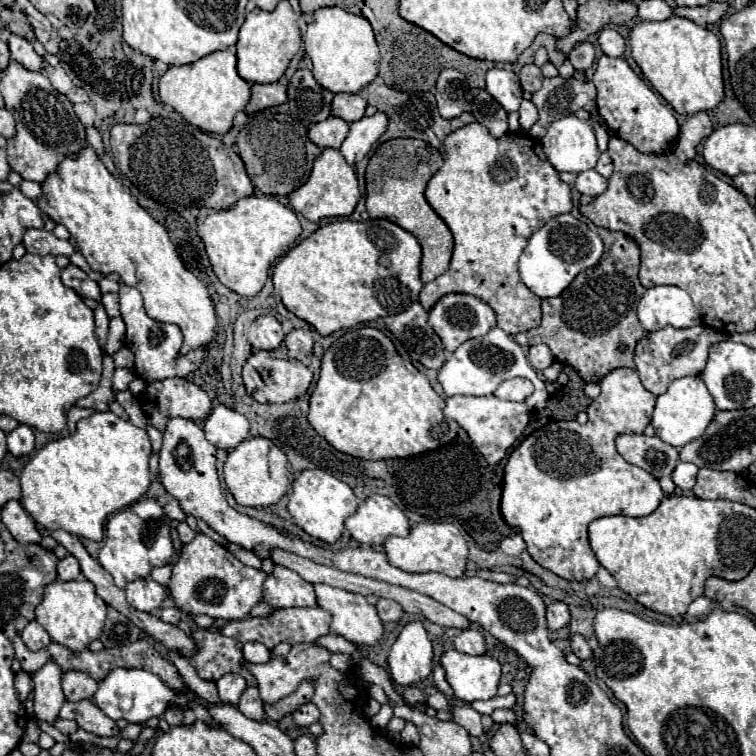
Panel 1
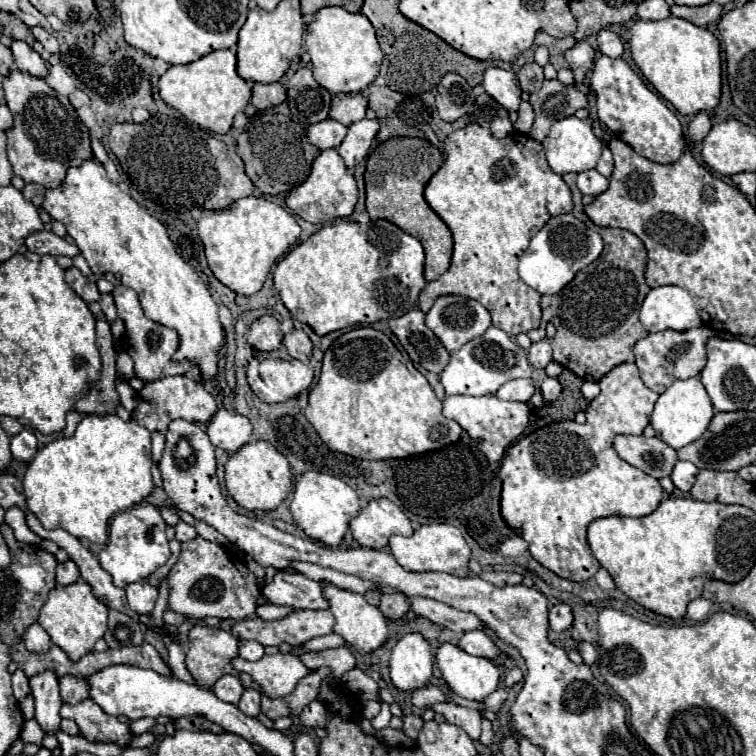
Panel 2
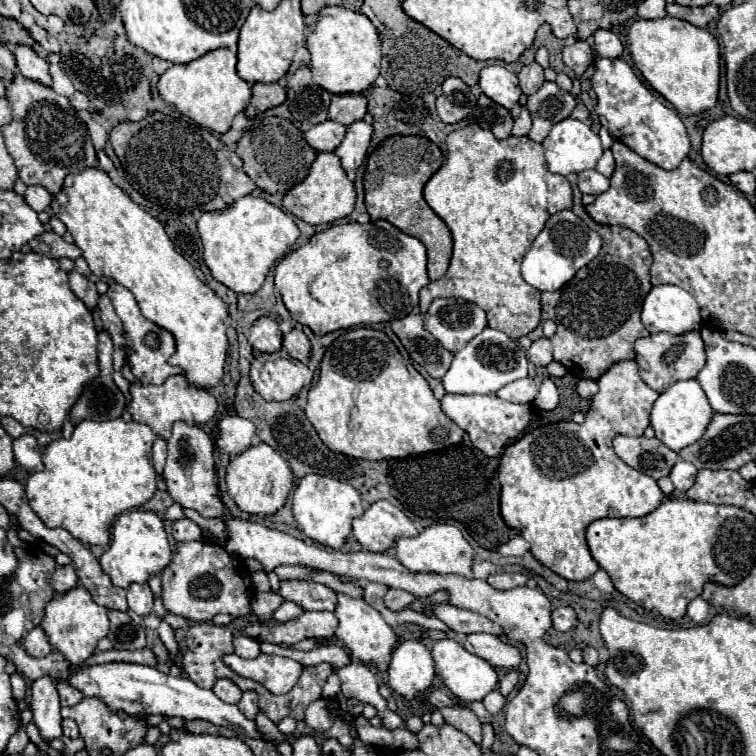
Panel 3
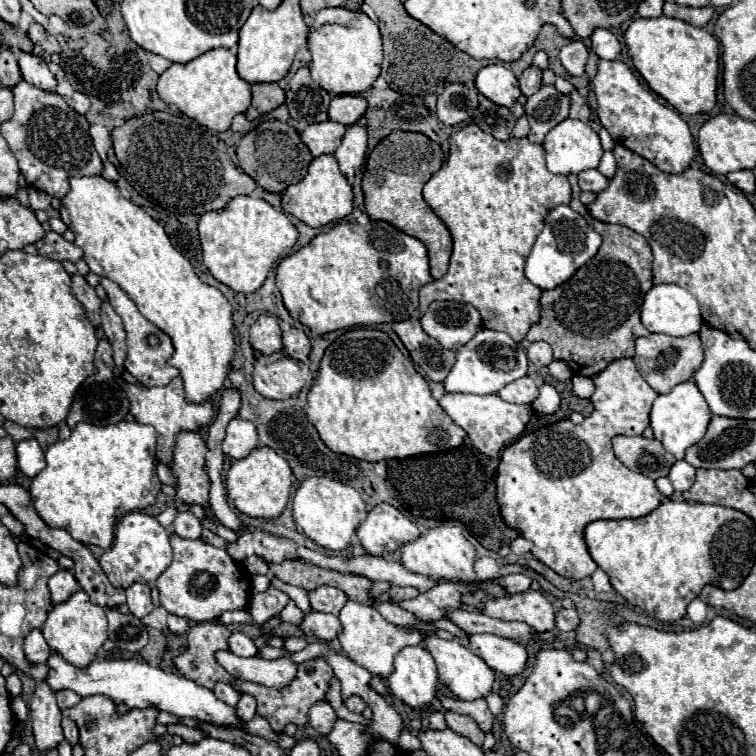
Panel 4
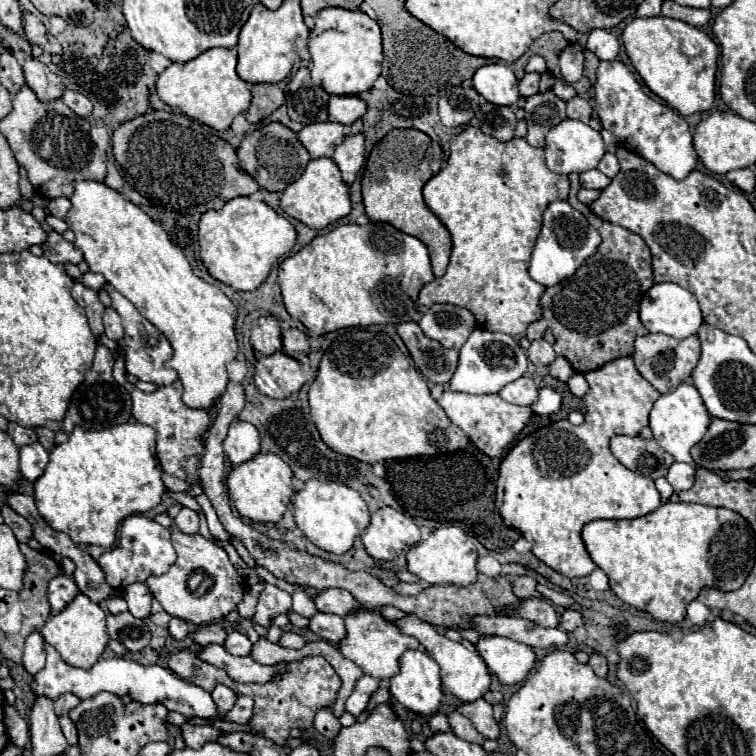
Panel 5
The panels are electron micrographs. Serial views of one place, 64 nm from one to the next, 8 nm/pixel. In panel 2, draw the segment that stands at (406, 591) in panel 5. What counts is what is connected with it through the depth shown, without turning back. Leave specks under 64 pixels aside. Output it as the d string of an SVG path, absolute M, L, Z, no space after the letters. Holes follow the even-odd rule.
M384 594L378 608L390 620L398 620L408 614L408 602L404 602L404 594Z

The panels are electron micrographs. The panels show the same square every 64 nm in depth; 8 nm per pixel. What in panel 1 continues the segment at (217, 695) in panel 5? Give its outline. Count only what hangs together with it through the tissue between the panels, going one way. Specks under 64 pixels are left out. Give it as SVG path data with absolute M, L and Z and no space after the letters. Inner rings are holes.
M224 674L216 682L216 686L218 686L218 694L220 694L220 700L222 702L236 704L240 700L240 694L246 688L246 680L240 674Z

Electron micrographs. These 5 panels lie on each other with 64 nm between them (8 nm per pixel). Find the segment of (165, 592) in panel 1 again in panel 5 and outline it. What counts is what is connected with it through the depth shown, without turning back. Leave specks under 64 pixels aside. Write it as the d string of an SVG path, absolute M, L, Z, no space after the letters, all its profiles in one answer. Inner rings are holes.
M132 584L124 590L124 600L128 602L128 610L136 618L148 618L150 616L150 604L152 594L146 584Z

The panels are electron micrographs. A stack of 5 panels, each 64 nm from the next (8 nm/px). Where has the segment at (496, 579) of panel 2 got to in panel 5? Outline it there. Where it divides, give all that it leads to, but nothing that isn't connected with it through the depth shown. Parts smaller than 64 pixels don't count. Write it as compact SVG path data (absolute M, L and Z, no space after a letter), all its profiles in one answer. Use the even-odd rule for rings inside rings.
M516 576L510 580L512 582L512 592L518 598L532 598L532 596L540 596L536 592L536 580L530 576Z

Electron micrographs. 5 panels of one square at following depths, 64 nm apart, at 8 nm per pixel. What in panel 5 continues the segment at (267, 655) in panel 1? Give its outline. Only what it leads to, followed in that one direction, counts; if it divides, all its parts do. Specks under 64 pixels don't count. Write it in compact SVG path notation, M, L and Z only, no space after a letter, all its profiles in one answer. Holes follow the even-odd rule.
M234 630L234 632L230 632L230 636L226 638L224 648L226 648L230 654L234 654L234 656L250 656L250 652L252 652L252 642L248 640L246 634Z

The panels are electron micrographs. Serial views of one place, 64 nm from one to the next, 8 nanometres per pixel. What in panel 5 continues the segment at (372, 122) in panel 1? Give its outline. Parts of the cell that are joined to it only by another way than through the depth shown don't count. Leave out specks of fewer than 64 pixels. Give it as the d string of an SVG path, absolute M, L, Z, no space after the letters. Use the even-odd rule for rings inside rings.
M360 132L346 136L344 142L336 148L332 160L338 164L344 182L352 184L364 166L364 134Z

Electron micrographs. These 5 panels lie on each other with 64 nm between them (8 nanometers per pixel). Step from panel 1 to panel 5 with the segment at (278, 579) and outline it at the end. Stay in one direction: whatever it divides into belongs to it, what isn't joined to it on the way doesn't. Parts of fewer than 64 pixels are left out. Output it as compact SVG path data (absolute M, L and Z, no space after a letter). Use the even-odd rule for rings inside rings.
M340 588L320 590L314 596L314 606L316 606L318 612L330 612L330 614L336 614L336 616L344 616L352 608L362 608L352 598L352 594L348 594L348 590L340 590Z

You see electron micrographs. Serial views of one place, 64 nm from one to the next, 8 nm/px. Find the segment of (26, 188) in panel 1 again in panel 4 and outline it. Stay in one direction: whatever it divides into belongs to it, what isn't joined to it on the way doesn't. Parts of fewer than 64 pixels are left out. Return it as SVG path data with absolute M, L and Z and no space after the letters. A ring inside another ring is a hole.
M28 188L28 198L30 198L30 208L32 210L48 210L50 208L50 196L42 190L36 188Z

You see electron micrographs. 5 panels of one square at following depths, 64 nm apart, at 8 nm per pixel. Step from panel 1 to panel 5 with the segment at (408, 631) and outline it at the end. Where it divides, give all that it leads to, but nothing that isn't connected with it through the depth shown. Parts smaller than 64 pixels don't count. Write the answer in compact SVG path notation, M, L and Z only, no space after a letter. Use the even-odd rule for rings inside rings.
M406 650L400 656L400 672L390 678L390 692L392 696L408 710L432 716L442 700L442 688L440 688L440 674L436 660L426 650Z

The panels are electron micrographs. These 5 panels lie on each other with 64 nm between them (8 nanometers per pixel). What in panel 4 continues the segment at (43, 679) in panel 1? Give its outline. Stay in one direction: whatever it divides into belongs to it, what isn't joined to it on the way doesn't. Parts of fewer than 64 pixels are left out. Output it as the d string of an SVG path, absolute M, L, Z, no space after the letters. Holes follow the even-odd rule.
M40 682L30 700L30 726L36 740L36 748L40 752L48 752L56 748L58 742L64 740L60 726L60 708L56 704L56 694L48 686L48 682Z

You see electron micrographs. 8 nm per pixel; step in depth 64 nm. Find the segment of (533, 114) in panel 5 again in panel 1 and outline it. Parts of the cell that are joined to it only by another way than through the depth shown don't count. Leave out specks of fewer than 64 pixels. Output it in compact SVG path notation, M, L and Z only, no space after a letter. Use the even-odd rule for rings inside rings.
M544 78L538 92L532 94L532 102L538 108L538 122L530 128L530 136L540 140L544 130L558 118L574 114L584 108L588 112L596 110L596 86L586 78Z

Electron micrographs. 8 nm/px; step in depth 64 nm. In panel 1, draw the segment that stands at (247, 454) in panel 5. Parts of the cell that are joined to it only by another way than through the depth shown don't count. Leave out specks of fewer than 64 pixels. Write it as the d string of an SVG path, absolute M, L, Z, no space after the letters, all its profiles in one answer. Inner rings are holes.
M218 404L204 420L204 434L216 448L232 450L248 438L248 420L236 410Z

